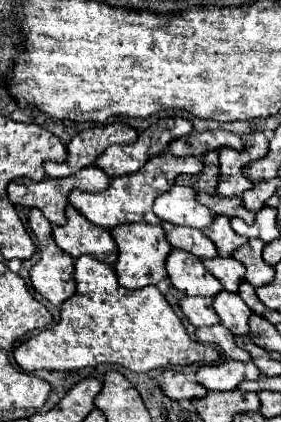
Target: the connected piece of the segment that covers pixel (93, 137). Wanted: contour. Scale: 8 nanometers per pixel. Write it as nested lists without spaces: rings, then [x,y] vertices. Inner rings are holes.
[[[119,121],[85,129],[77,133],[67,145],[67,159],[63,163],[45,161],[45,173],[55,179],[69,177],[77,173],[79,169],[95,163],[95,159],[109,145],[115,145],[115,143],[125,145],[125,143],[135,143],[135,141],[137,141],[137,131],[129,127],[127,123],[119,123]]]

